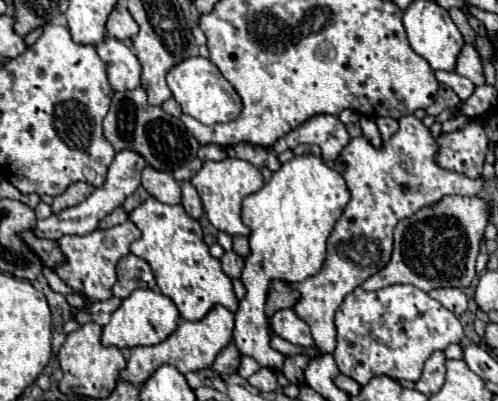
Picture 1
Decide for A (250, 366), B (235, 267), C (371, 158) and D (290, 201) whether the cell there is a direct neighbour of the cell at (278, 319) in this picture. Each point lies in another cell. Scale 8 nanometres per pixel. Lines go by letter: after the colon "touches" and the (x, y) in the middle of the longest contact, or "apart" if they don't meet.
A: apart
B: apart
C: touches (305, 323)
D: touches (270, 326)

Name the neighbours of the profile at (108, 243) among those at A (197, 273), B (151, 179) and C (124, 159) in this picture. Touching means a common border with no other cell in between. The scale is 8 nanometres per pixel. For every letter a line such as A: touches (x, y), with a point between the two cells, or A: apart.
A: touches (137, 229)
B: apart
C: touches (77, 234)

